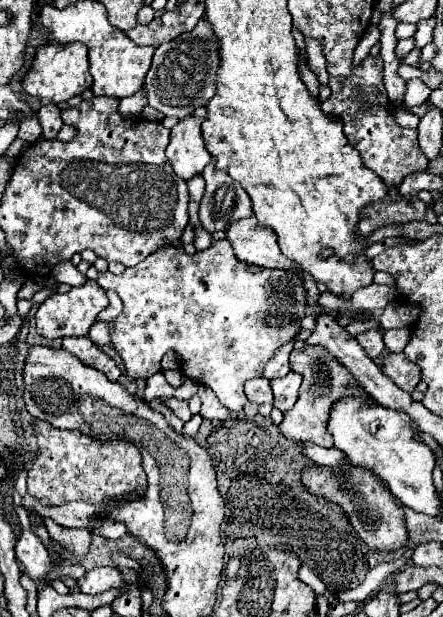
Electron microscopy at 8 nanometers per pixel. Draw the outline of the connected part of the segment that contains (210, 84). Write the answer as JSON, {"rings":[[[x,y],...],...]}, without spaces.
{"rings":[[[203,16],[191,32],[185,32],[183,36],[177,36],[175,40],[169,40],[167,44],[155,48],[151,68],[145,76],[147,102],[165,116],[183,118],[191,114],[197,106],[205,106],[207,100],[215,96],[217,70],[219,40],[215,40],[215,32],[211,32],[211,24],[207,24]]]}

